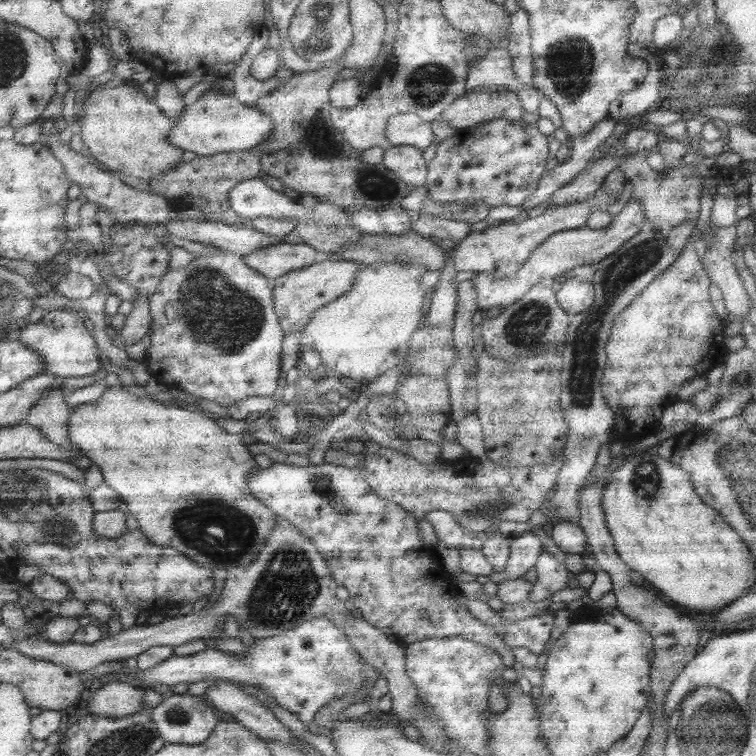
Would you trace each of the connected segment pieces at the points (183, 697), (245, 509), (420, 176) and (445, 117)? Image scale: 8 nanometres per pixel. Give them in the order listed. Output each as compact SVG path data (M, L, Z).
M173 694L150 712L168 744L199 745L210 740L223 715L209 702L207 695Z
M122 386L108 388L97 401L76 407L71 413L69 423L73 443L78 445L94 463L100 465L104 471L106 482L128 504L130 512L138 520L139 529L157 546L180 550L180 552L188 554L190 558L196 558L196 562L200 562L201 566L212 566L214 570L224 568L227 572L234 568L246 568L259 558L258 554L262 553L260 550L266 546L266 540L276 526L276 516L270 507L267 507L260 499L254 498L255 495L250 494L251 491L248 490L250 483L247 482L247 477L256 470L256 462L254 462L252 454L246 450L246 446L242 444L242 433L235 435L226 432L214 418L208 418L200 412L192 412L192 410L184 410L184 408L176 408L176 406L166 406L154 397L138 397L130 394L128 388L127 391L122 390Z
M391 146L385 150L381 164L396 174L409 188L425 186L427 162L423 151L414 146Z
M482 85L453 101L439 119L455 129L465 129L491 120L520 121L522 114L520 98L508 87Z

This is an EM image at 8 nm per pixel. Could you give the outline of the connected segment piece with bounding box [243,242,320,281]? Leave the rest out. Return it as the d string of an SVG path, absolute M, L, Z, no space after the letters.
M280 242L243 256L248 265L274 281L280 276L306 268L319 261L318 252L307 244Z

